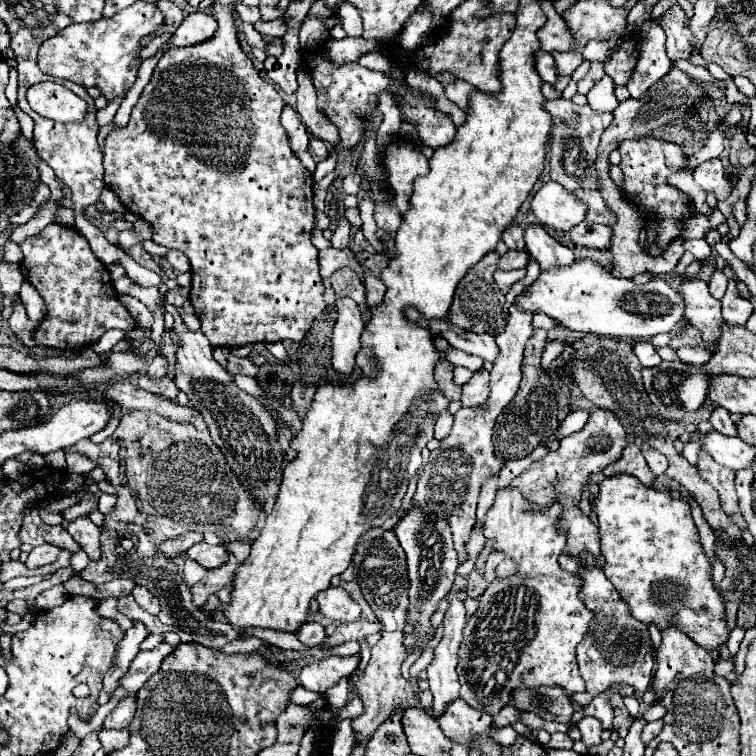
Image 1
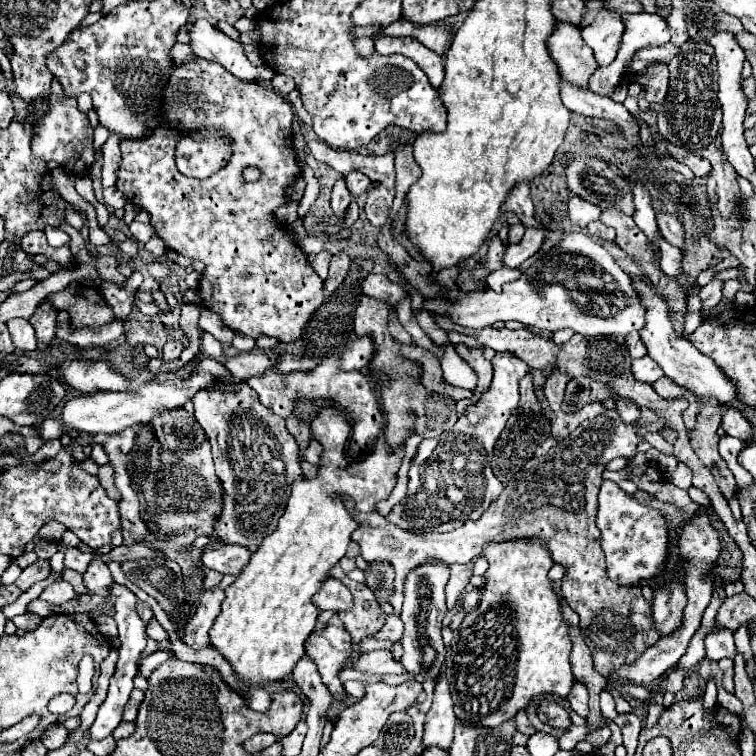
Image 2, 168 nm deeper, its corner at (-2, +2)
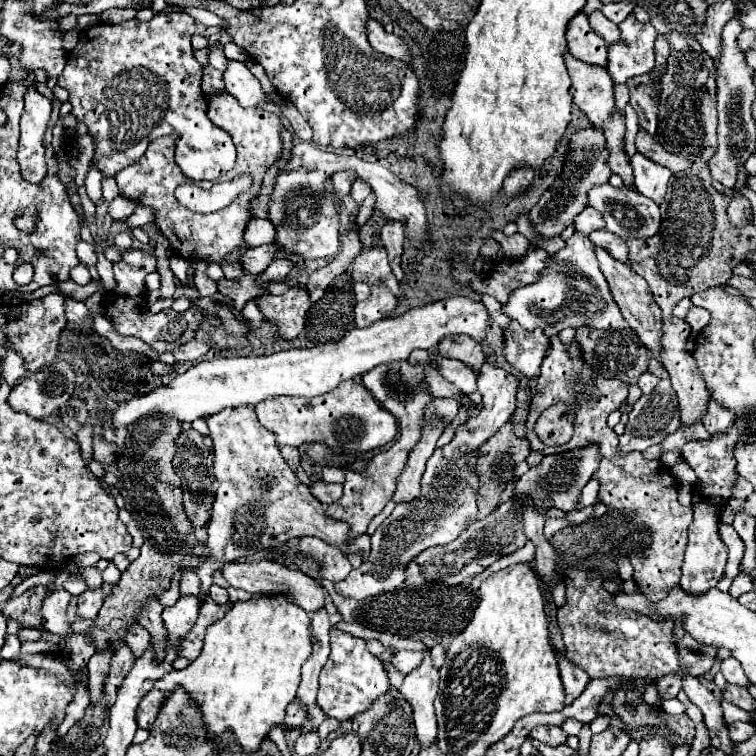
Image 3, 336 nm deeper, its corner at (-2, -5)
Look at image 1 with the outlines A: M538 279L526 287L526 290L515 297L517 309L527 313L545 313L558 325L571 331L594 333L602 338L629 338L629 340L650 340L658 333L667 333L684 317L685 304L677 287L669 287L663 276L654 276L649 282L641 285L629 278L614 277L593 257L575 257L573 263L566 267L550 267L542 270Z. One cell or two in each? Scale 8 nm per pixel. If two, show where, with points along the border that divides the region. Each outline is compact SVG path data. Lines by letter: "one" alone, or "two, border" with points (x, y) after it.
A: one

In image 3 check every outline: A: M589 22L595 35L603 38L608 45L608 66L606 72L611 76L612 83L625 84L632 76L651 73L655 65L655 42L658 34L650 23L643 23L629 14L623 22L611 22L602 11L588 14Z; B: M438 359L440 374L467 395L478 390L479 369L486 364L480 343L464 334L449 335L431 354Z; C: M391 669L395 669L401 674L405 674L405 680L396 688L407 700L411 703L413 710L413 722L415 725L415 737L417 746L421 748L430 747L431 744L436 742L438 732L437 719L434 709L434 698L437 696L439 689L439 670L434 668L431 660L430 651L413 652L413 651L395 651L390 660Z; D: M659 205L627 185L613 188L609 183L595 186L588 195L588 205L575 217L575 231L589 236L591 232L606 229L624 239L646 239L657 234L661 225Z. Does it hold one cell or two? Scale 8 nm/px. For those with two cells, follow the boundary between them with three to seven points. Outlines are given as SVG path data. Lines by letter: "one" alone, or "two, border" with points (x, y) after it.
A: two, border (618, 23), (617, 27), (622, 41), (608, 45)
B: two, border (436, 350), (445, 357), (463, 361), (477, 373)
C: two, border (424, 652), (422, 661), (405, 674)
D: two, border (588, 205), (601, 213), (605, 222), (605, 228)

